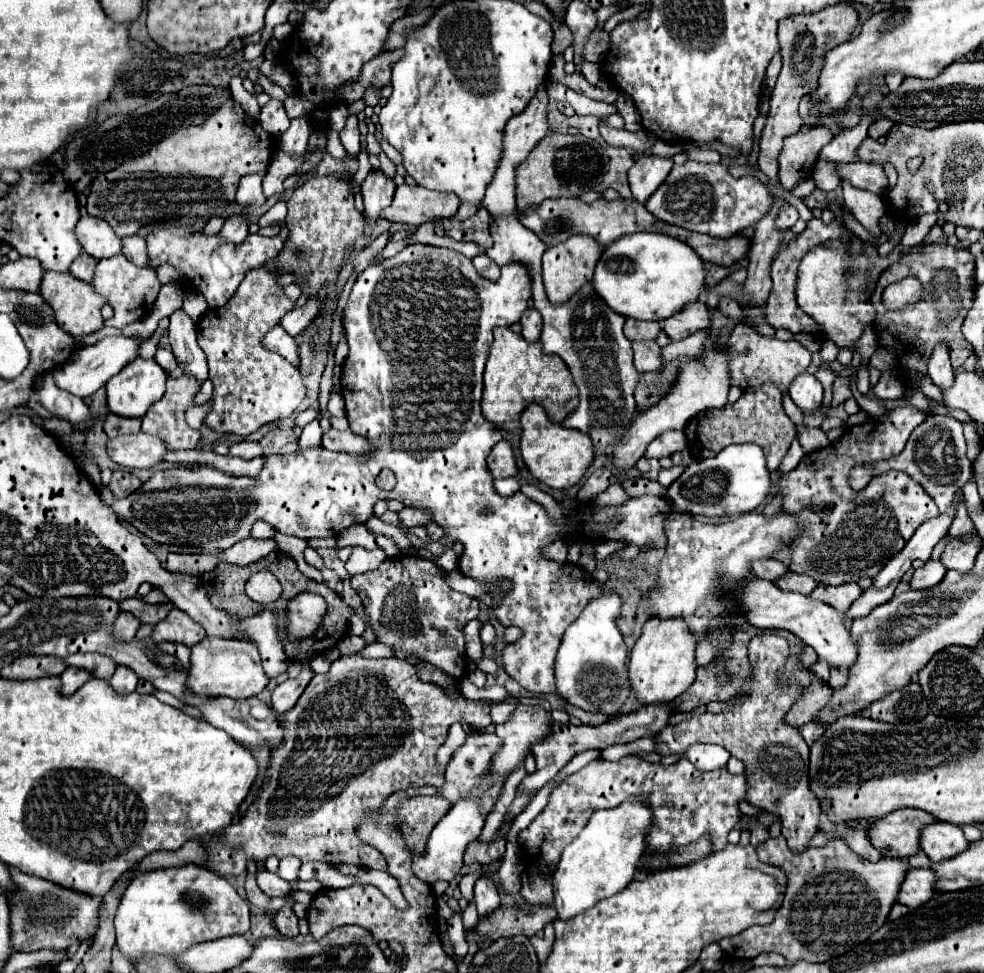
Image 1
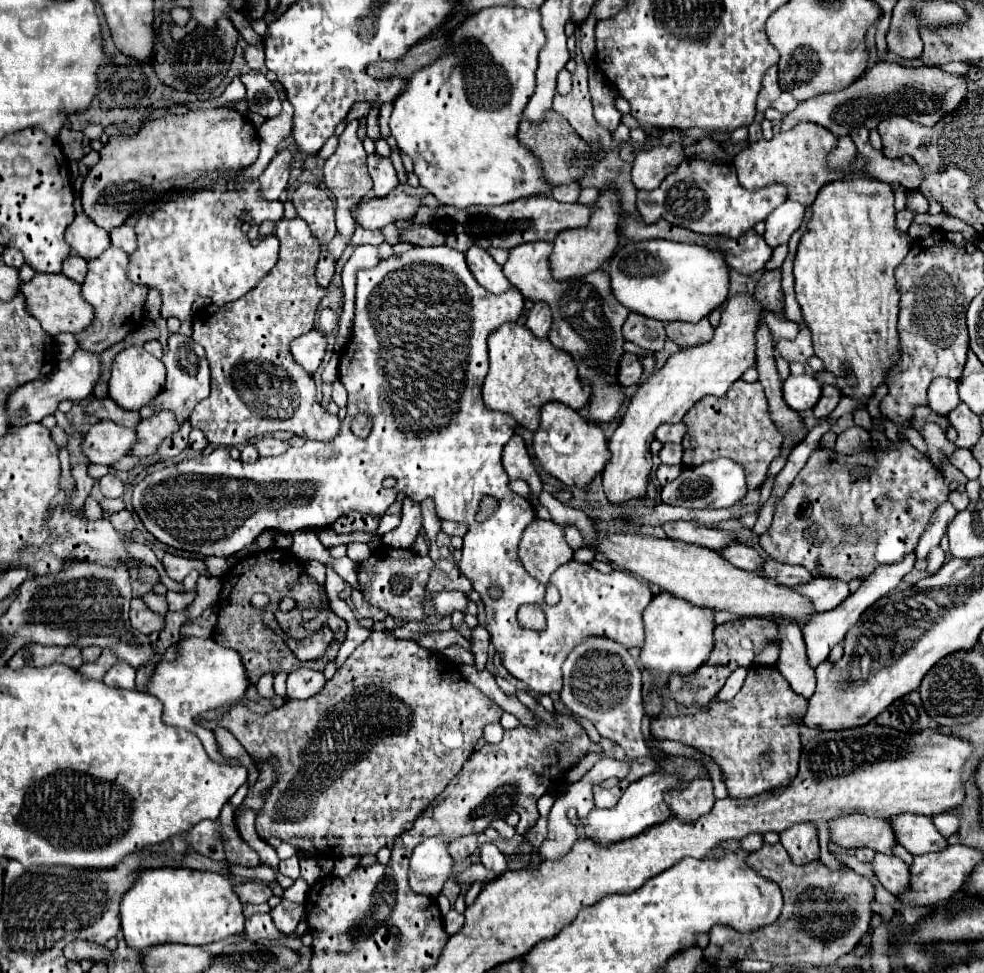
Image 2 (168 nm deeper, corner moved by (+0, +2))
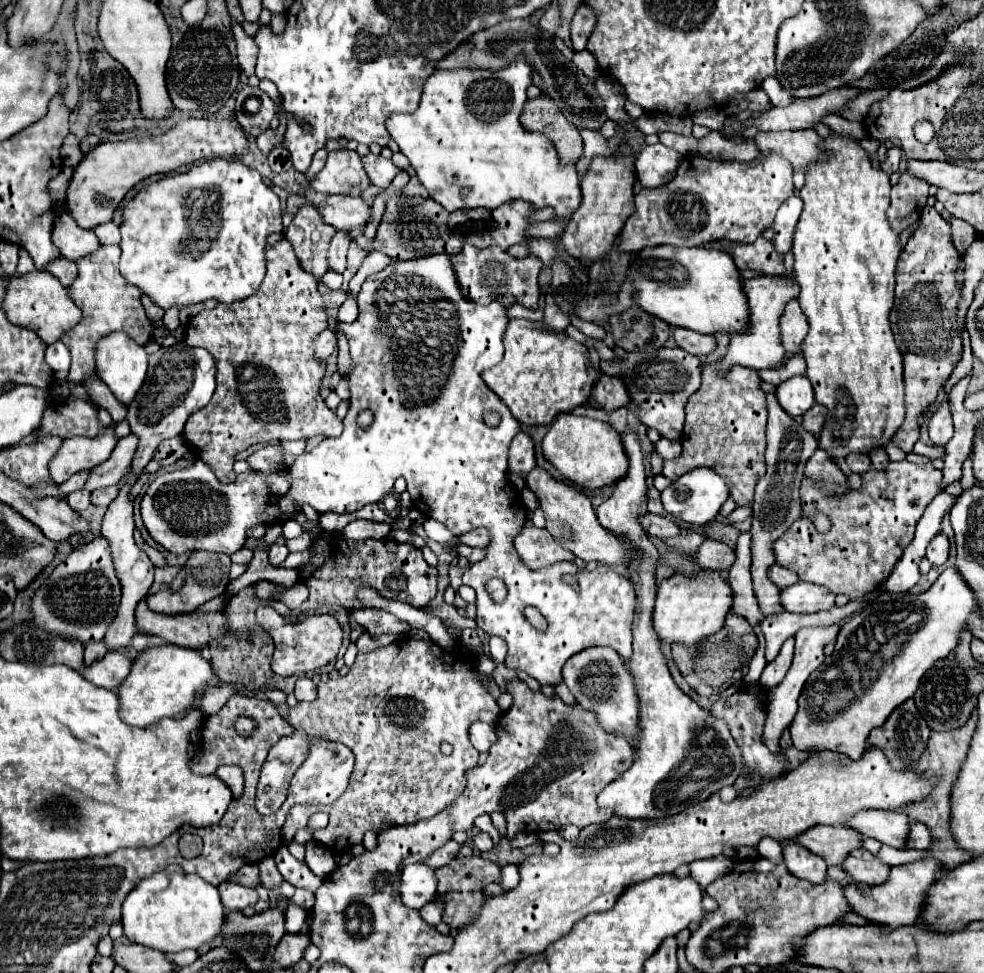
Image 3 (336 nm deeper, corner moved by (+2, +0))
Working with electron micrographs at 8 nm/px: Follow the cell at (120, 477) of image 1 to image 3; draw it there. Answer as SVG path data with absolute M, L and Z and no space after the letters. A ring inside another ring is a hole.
M103 487L103 489L97 489L91 493L91 505L97 505L97 507L107 507L119 493L119 487Z

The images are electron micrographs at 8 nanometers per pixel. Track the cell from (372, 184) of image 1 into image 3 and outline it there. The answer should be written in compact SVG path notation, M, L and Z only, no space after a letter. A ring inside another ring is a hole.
M373 153L363 157L363 169L365 169L367 177L371 179L371 183L381 187L381 189L389 187L393 177L401 171L399 167L393 165L393 161L389 161L389 159L381 157L381 155L373 155Z

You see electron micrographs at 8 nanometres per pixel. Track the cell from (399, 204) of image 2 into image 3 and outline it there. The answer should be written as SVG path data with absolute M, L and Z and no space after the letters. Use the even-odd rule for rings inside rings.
M329 195L323 205L317 207L323 221L335 229L361 229L371 217L371 209L363 203L361 197L347 195Z

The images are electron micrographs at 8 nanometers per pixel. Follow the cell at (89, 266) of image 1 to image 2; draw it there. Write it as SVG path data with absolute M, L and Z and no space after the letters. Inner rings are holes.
M69 255L63 263L63 273L71 279L75 279L77 283L83 283L85 275L87 275L87 259L79 257L79 255Z

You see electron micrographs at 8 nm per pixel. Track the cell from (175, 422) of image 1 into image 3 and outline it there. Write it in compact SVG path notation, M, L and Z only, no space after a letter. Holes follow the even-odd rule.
M127 435L123 437L111 457L105 463L99 463L95 469L91 469L91 475L85 483L87 491L95 491L99 487L107 487L107 485L117 485L131 469L131 457L135 453L135 445L137 445L137 437L135 435Z

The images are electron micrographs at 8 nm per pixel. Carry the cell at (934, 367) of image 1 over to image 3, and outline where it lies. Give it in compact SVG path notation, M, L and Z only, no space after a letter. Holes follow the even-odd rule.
M949 403L941 405L935 413L931 413L931 417L927 419L927 427L935 447L945 447L949 443L949 439L953 437L953 421L949 413Z

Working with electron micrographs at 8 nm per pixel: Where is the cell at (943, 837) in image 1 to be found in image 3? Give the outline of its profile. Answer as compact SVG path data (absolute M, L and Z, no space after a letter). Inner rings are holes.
M865 809L865 811L855 813L855 817L851 817L845 825L889 847L905 849L907 833L909 833L909 819L901 811Z

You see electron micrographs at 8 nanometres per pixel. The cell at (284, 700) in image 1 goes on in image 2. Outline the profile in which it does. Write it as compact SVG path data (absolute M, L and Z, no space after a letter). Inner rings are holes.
M297 669L287 677L287 697L289 699L309 699L321 691L325 677L321 671Z

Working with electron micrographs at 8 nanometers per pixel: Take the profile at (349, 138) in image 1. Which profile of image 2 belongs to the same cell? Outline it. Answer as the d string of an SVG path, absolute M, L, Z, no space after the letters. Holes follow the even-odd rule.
M353 119L347 129L339 137L337 151L325 161L325 185L333 191L337 211L351 211L351 205L357 205L371 191L371 179L367 173L367 153L363 149L361 139L357 137L357 119Z

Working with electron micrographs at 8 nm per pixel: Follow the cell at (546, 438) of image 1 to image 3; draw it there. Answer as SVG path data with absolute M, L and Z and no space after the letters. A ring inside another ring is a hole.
M561 413L555 417L549 433L543 439L543 455L567 479L591 491L615 485L615 481L623 479L629 469L629 459L625 455L621 435L609 423L579 417L573 413Z

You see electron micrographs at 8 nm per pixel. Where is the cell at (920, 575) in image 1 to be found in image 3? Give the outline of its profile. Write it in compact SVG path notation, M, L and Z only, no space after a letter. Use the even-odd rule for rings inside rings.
M937 533L927 547L927 559L931 565L943 565L949 557L949 539L945 533Z

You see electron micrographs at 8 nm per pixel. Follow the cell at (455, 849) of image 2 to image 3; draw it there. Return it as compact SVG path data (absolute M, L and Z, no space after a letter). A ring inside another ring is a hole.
M453 839L451 841L447 841L441 849L437 849L435 853L431 853L423 863L427 865L427 867L431 867L431 869L439 869L439 867L443 867L443 865L447 865L451 859L455 859L457 857L457 853L459 853L459 843L455 843Z

